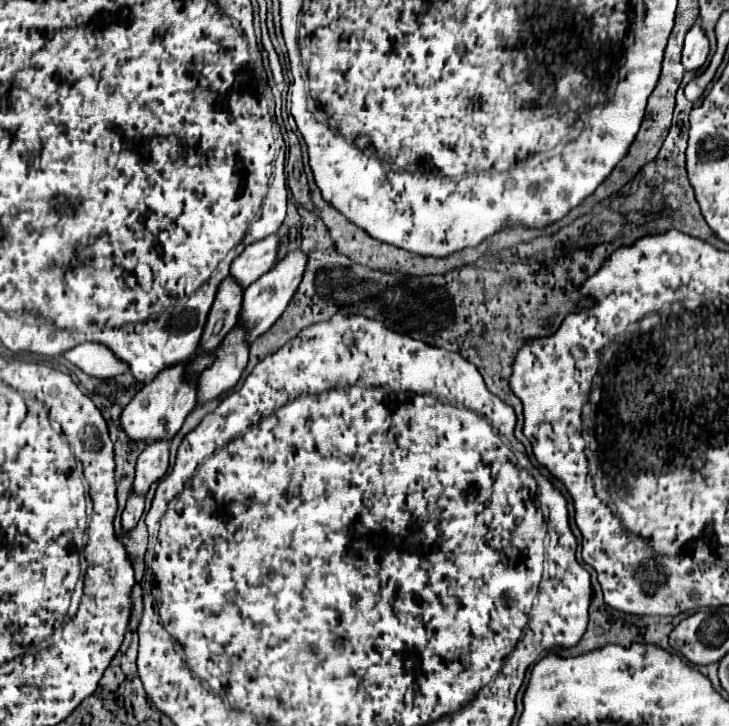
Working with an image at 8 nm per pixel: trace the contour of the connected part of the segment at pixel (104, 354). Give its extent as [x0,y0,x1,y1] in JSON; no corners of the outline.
[63,342,127,378]

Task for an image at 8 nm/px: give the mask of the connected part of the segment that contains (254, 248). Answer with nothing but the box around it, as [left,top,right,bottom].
[231,234,279,290]

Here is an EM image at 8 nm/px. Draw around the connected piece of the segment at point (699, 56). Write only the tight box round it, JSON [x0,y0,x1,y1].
[681,22,709,70]

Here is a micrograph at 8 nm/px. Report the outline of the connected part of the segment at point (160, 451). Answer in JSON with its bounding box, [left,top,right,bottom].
[133,442,169,494]

